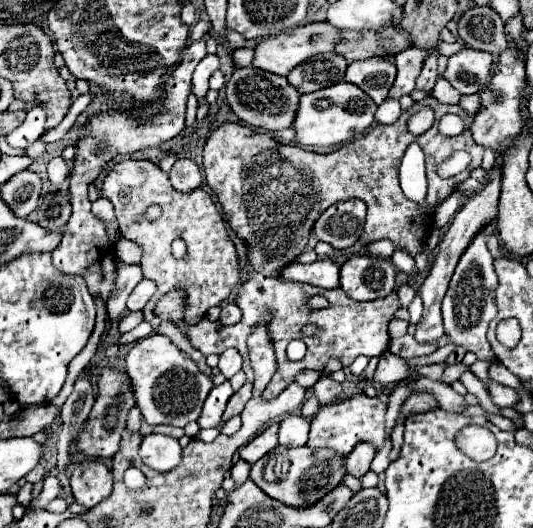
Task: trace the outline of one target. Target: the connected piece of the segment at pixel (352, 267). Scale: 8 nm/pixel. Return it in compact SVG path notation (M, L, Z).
M353 254L341 266L341 288L353 300L377 300L395 288L395 266L387 258Z

